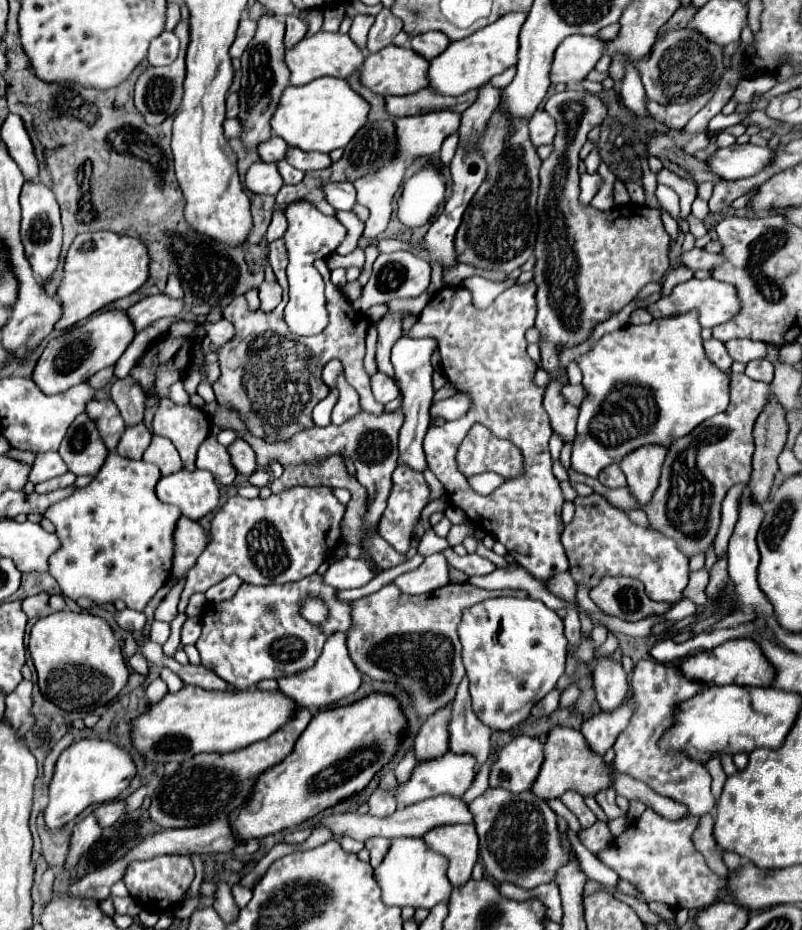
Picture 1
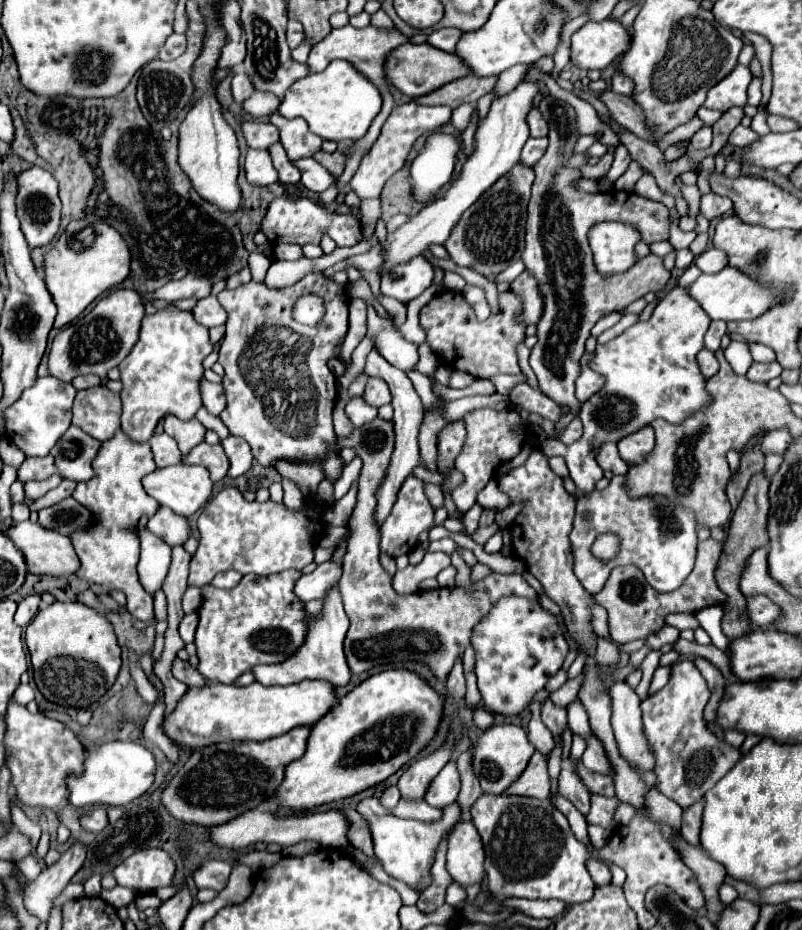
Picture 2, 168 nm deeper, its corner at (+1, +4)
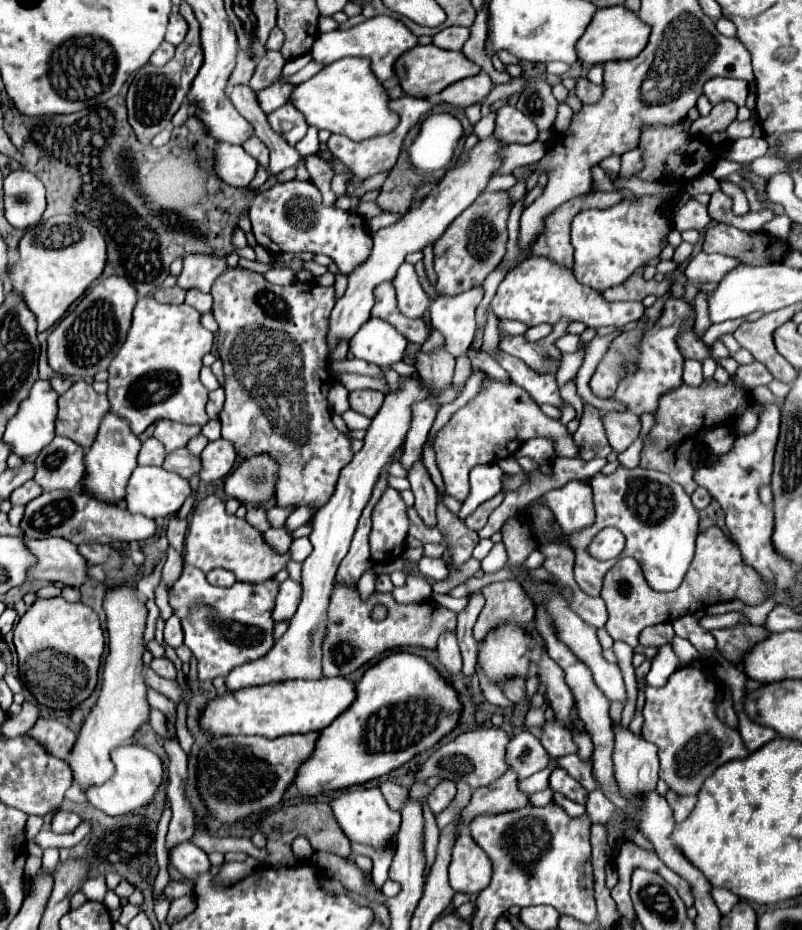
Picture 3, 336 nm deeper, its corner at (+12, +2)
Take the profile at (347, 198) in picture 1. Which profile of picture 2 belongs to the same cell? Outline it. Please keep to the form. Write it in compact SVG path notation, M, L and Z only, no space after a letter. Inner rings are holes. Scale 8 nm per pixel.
M308 158L308 160L298 160L294 162L302 174L302 184L306 190L310 192L324 192L328 190L330 186L334 186L338 182L336 176L330 176L328 170L320 168L320 164L316 164L314 158Z

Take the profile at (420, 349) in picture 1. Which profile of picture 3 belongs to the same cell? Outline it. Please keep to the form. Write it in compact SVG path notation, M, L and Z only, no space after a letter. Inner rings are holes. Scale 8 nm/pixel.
M369 318L349 342L349 350L355 354L355 358L377 366L391 366L399 362L405 346L407 340L387 322L379 322L379 318Z

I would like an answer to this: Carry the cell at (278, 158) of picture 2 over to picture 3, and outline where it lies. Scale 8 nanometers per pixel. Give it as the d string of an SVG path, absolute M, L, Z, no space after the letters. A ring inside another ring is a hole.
M257 136L247 138L245 144L243 144L243 148L245 148L245 152L251 154L259 164L263 164L263 166L269 168L269 150L267 150L267 146L265 146Z

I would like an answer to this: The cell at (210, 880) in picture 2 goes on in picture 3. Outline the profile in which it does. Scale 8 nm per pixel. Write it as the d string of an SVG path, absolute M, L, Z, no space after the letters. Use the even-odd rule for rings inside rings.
M191 842L177 844L169 850L169 864L191 882L197 878L197 874L203 874L211 866L207 854Z

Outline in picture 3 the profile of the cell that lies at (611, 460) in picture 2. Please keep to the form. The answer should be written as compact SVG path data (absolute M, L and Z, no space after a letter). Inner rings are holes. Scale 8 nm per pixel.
M591 404L583 406L583 416L577 432L573 434L575 444L581 448L579 458L591 460L591 458L607 458L611 454L611 444L607 442L605 428L599 416L599 410Z

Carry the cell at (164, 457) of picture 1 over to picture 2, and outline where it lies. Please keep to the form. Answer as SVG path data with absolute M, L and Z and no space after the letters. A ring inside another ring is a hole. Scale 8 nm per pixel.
M166 432L164 434L154 434L148 440L152 454L154 454L154 462L158 468L164 466L172 466L172 464L180 464L182 462L182 454L178 450L178 444L174 438L170 438Z

